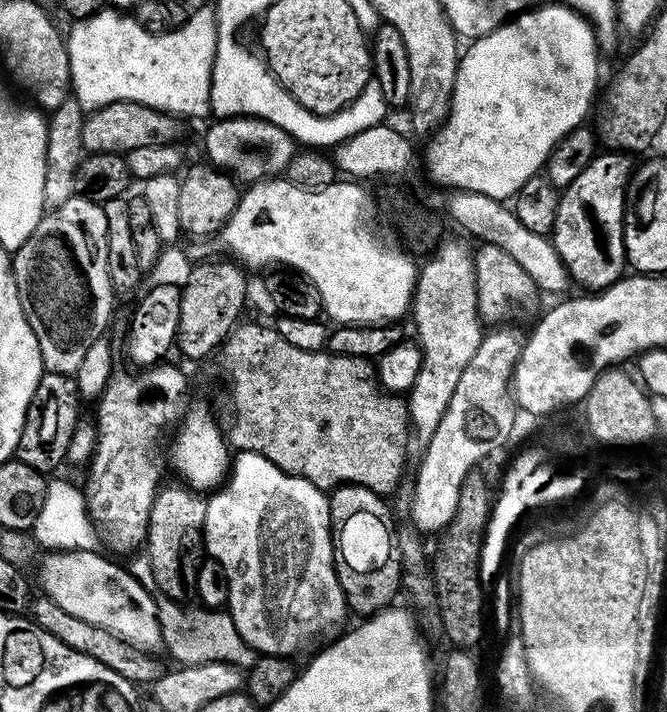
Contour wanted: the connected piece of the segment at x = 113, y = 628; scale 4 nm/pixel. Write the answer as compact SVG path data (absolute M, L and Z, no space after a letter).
M49 551L40 564L40 584L44 587L43 595L53 600L66 614L90 622L102 630L110 630L112 636L122 638L128 644L141 650L153 650L161 647L162 637L156 596L141 584L127 567L119 568L115 559L107 555L99 556L99 551L57 552Z

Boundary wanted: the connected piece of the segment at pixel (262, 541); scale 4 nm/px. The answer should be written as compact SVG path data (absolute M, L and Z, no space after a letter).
M236 452L222 487L213 491L207 497L207 501L208 509L204 519L204 546L207 555L222 566L224 577L228 579L226 610L244 644L250 645L259 655L288 658L291 657L290 654L296 653L310 638L332 633L337 624L343 620L344 614L347 614L348 607L336 577L336 567L332 557L332 519L328 505L329 497L321 489L314 487L310 482L306 482L306 478L286 474L281 468L274 466L274 462L270 462L265 456L259 456L256 452Z

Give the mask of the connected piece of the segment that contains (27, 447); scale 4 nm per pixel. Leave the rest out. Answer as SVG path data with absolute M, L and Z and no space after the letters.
M45 371L38 384L35 398L28 408L27 422L24 423L20 447L16 449L15 459L26 462L34 470L52 474L56 467L68 459L68 447L76 433L80 420L80 387L76 385L75 375L67 376L61 372Z

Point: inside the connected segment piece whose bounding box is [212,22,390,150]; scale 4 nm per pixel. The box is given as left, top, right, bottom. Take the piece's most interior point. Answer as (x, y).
(242, 86)

